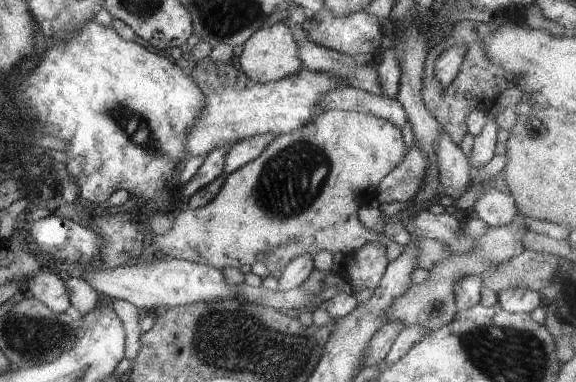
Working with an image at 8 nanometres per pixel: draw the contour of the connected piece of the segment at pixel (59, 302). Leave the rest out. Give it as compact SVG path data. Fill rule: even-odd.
M43 270L31 276L27 281L27 292L56 313L65 312L72 305L62 273Z

